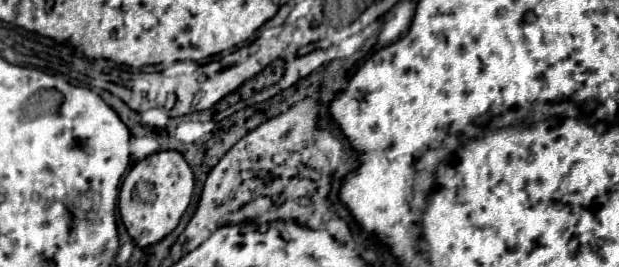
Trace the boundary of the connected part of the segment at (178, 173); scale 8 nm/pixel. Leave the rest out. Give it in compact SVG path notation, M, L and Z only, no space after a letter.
M155 152L137 162L125 176L119 190L119 212L129 236L139 248L155 244L171 234L193 194L193 172L179 152Z

